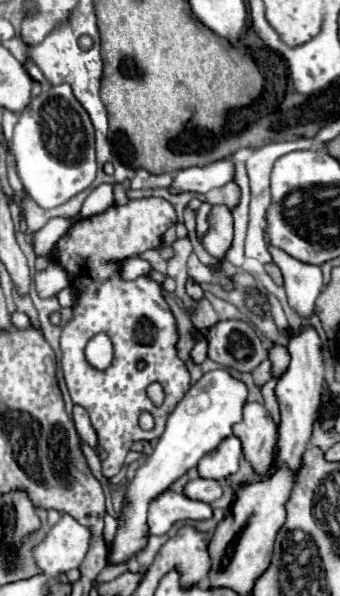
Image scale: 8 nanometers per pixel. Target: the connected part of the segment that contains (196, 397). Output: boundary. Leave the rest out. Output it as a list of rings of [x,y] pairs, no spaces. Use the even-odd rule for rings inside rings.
[[[227,370],[207,372],[197,384],[191,386],[185,398],[169,414],[165,432],[159,438],[153,454],[145,460],[145,464],[137,470],[135,478],[127,484],[125,506],[117,520],[119,524],[117,534],[111,542],[111,548],[107,550],[107,564],[123,564],[147,546],[149,502],[155,500],[165,490],[169,490],[169,486],[177,478],[181,478],[187,470],[195,468],[205,454],[215,450],[219,442],[231,434],[231,426],[241,420],[245,400],[247,400],[245,384],[235,380]]]

